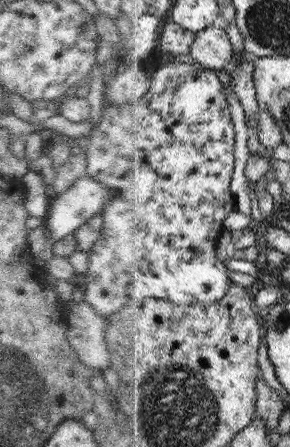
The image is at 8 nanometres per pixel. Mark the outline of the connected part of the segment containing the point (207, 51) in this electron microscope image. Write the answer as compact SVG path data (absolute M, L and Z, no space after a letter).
M219 23L197 35L192 56L196 61L213 70L221 70L232 61L234 47L228 31Z

